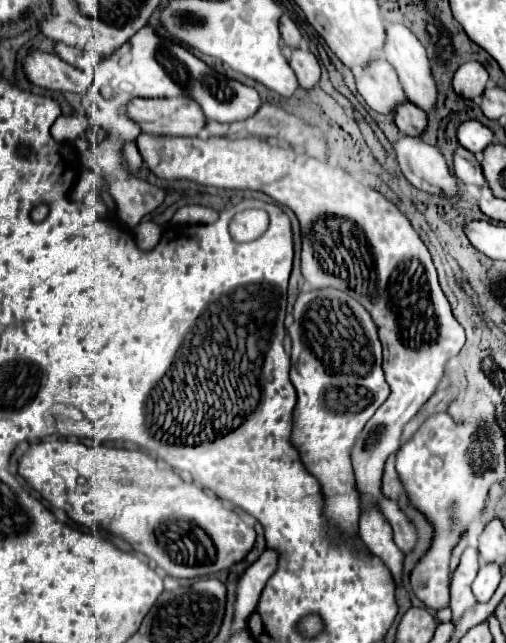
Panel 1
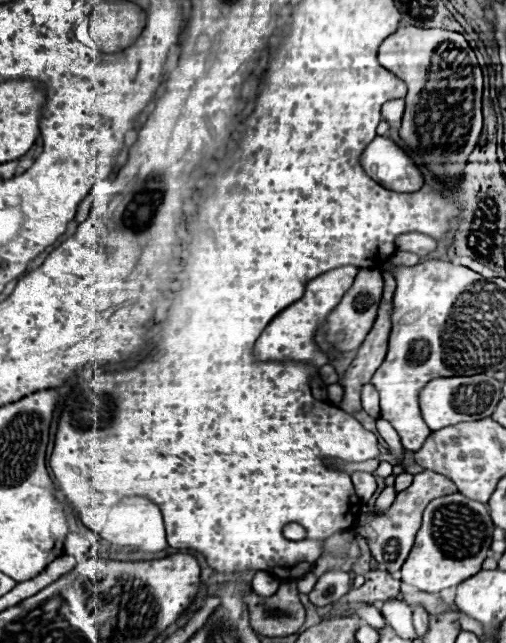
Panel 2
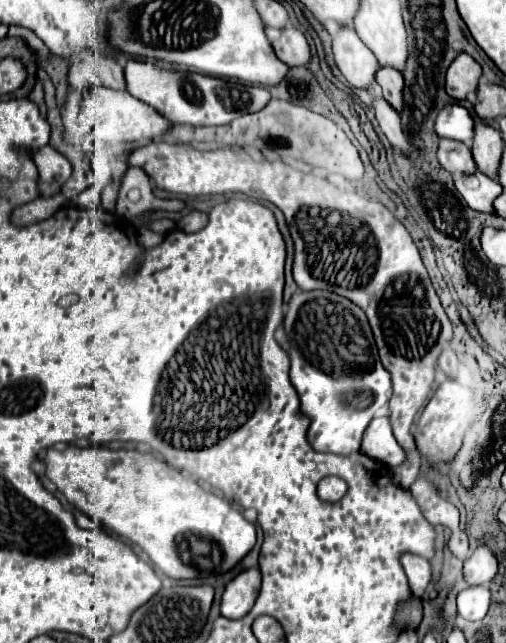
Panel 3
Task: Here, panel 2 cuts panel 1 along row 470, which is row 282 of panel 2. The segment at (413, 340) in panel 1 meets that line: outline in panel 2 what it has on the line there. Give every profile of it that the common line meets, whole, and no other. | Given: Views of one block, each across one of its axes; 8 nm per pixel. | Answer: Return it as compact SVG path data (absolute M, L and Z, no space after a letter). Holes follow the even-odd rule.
M360 270L352 288L344 294L340 304L328 314L328 330L326 330L326 340L340 352L356 350L366 334L370 332L374 320L376 320L376 310L382 298L382 276L376 276L376 270Z

